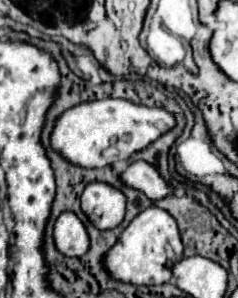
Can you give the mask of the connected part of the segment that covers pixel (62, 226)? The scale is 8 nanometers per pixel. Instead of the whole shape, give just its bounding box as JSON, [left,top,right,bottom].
[54,213,90,257]

